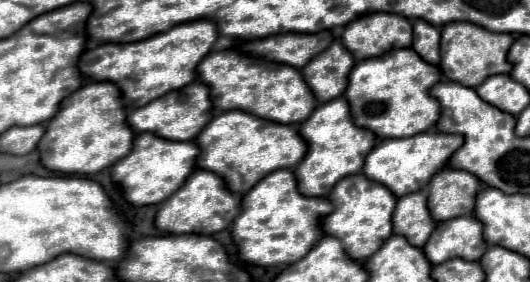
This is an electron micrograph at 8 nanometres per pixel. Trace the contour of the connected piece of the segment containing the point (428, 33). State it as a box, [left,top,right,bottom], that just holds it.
[410,18,440,66]

